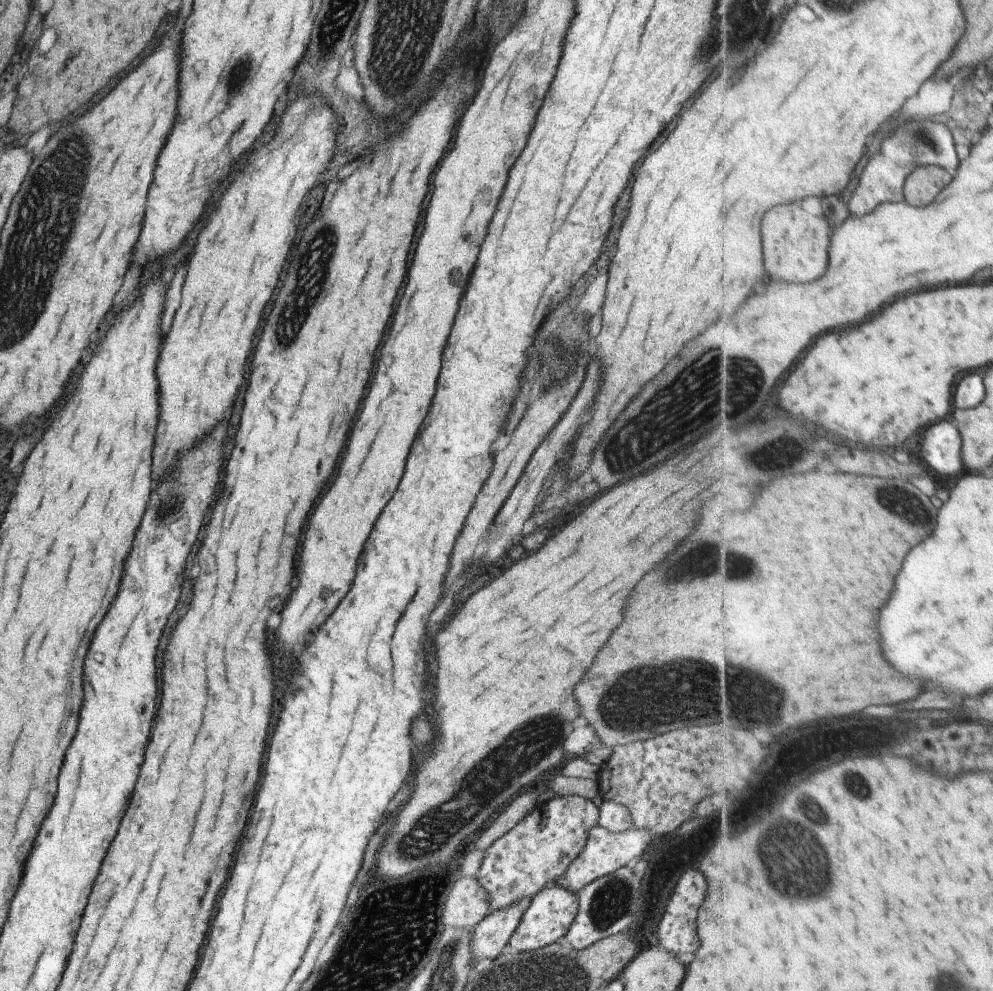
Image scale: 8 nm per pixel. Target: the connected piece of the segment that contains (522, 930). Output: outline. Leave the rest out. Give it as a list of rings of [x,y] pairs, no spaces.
[[[545,886],[532,896],[529,905],[522,914],[521,920],[508,938],[508,945],[517,953],[524,953],[560,942],[563,940],[563,936],[577,911],[576,894],[572,895],[561,887]]]

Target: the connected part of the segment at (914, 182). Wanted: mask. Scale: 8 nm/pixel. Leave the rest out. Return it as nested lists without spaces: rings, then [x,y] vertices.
[[[925,168],[915,169],[913,174],[909,175],[903,186],[903,196],[910,206],[927,206],[935,200],[935,196],[951,184],[953,176],[943,170],[943,168]]]

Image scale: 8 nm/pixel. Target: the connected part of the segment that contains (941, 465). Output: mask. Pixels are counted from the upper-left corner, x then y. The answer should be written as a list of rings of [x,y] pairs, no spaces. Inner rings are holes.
[[[951,418],[926,427],[917,440],[921,444],[921,456],[931,468],[947,476],[964,472],[962,434]]]

